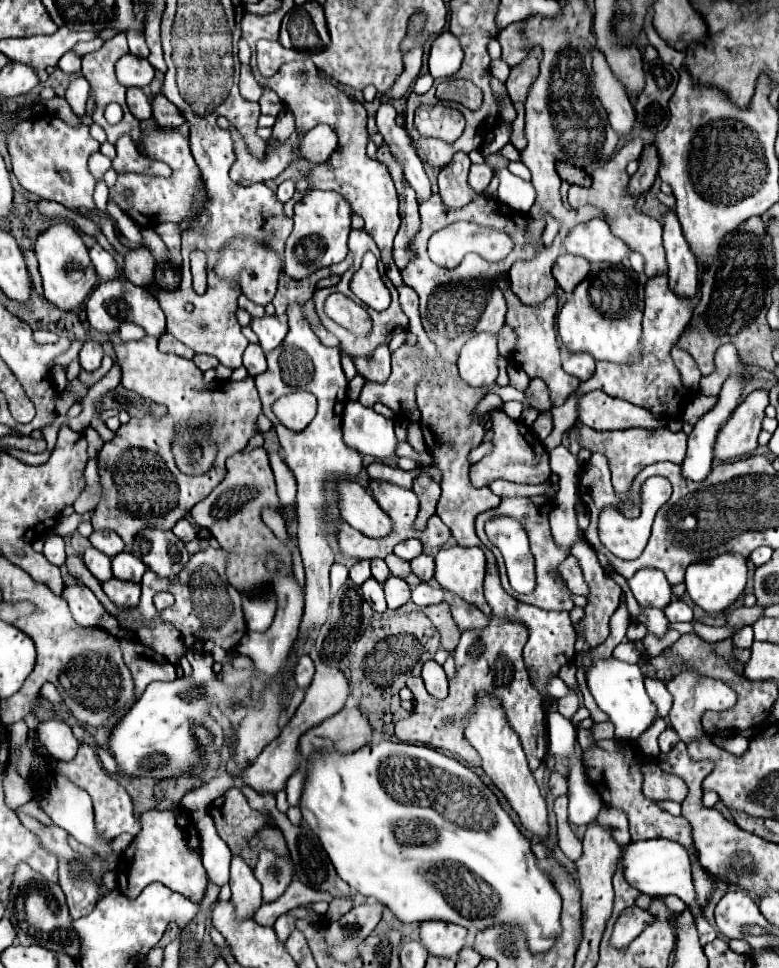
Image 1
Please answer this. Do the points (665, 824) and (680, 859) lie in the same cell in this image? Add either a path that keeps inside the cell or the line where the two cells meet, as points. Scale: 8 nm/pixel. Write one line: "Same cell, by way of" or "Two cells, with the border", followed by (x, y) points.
Two cells, with the border (631, 842), (664, 838), (677, 841), (686, 847), (690, 852), (693, 863), (692, 875), (697, 893), (697, 902), (703, 908)

